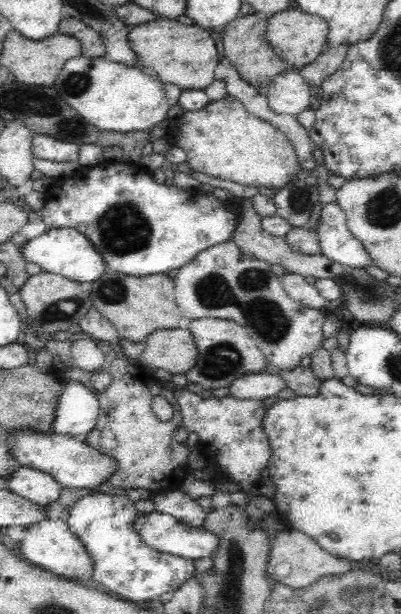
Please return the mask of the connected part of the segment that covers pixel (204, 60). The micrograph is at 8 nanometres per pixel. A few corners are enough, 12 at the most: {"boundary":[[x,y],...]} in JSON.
{"boundary":[[158,17],[132,26],[138,66],[204,90],[218,50],[206,30]]}

